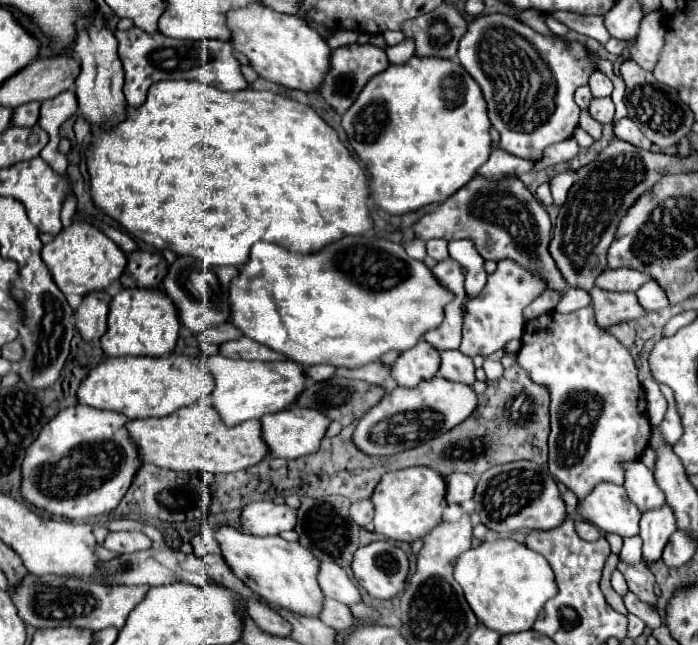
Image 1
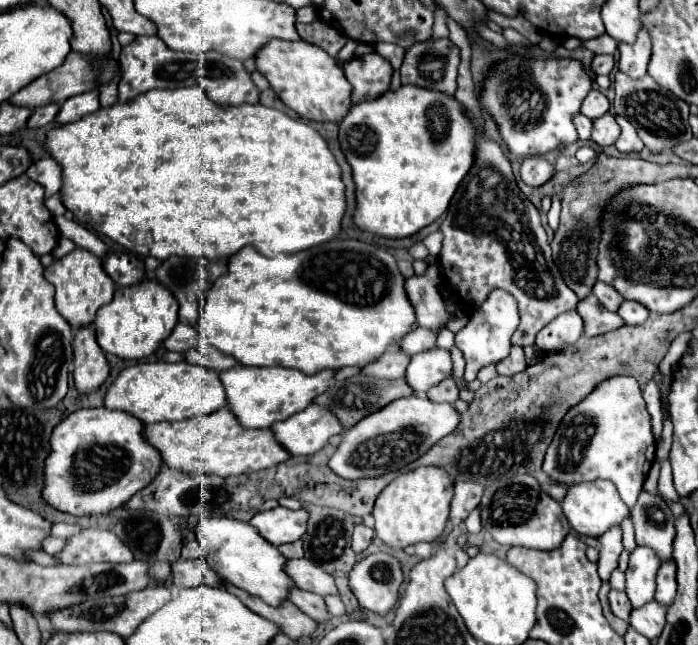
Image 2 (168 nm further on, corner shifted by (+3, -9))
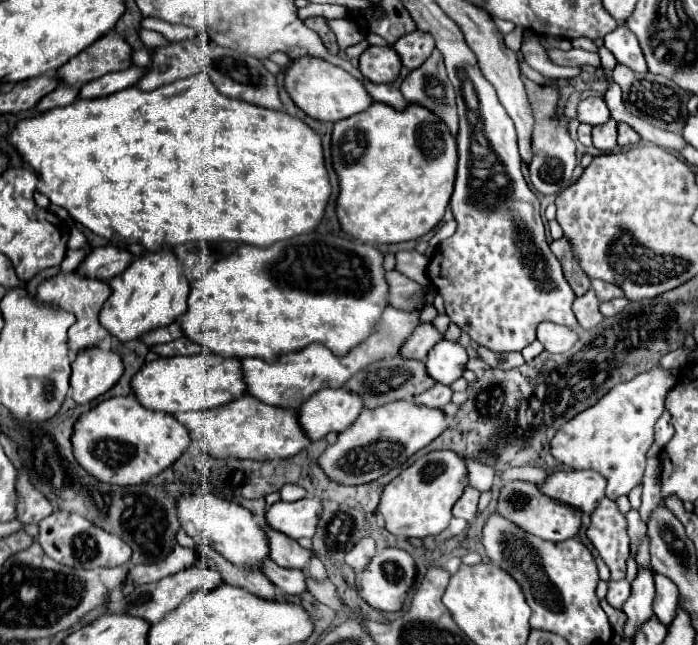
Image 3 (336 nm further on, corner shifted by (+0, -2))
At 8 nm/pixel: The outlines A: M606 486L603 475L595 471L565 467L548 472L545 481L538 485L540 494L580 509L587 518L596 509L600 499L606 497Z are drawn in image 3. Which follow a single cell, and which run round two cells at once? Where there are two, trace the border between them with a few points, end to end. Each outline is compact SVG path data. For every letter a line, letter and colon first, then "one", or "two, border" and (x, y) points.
A: one

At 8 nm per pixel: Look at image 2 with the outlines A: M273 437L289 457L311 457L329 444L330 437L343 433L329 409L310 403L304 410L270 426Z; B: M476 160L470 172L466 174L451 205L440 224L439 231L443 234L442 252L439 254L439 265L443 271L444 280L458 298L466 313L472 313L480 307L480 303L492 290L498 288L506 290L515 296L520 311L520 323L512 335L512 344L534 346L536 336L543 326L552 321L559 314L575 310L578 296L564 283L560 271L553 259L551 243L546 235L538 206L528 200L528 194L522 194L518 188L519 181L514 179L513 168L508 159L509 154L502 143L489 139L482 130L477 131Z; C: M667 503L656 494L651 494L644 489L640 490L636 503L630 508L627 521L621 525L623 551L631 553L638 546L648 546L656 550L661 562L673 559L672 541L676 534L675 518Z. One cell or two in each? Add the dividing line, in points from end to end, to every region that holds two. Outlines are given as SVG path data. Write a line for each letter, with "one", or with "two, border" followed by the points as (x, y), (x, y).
A: one
B: one
C: two, border (630, 516), (634, 538), (638, 545)

